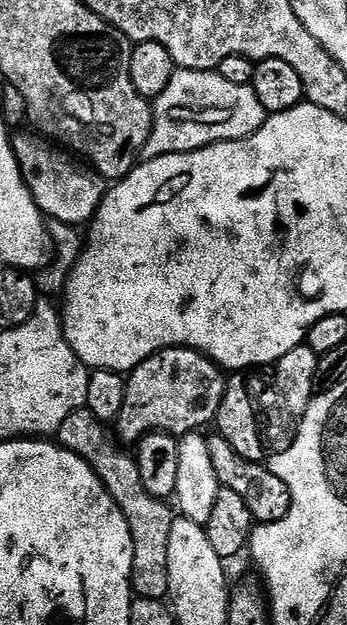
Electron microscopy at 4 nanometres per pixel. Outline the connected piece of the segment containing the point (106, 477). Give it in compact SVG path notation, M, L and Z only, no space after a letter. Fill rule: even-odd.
M84 407L68 414L68 418L64 418L60 430L56 433L56 440L61 447L74 452L92 468L128 522L128 530L132 534L134 543L130 575L133 595L140 600L165 601L170 595L168 533L172 530L172 522L176 519L175 509L167 501L152 498L144 490L144 484L140 482L140 466L137 459L131 453L129 456L126 453L129 451L115 439L111 429L109 432L106 428L109 427L103 420L96 418L96 414L92 414L90 408Z

